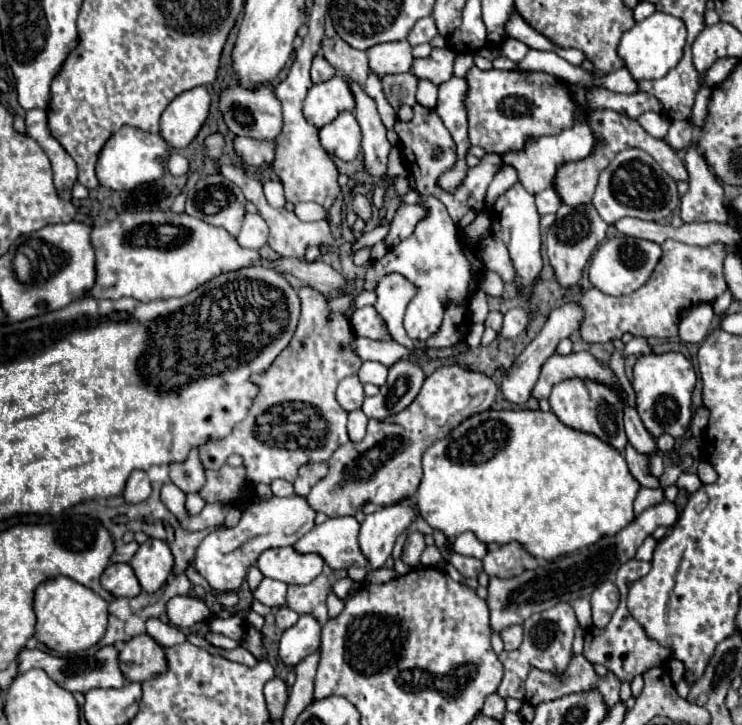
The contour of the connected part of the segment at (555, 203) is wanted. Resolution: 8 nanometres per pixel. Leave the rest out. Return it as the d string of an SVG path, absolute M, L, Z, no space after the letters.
M546 188L542 192L536 194L536 208L538 208L538 214L544 216L544 214L550 214L550 212L556 212L560 208L562 200L560 196L556 194L554 188Z

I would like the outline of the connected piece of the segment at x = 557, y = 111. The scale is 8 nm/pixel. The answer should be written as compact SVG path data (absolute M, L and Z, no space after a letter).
M476 66L466 74L468 80L468 124L470 124L470 144L484 148L488 154L506 154L524 150L524 144L538 140L540 136L554 136L566 128L574 126L574 114L578 110L576 100L564 80L558 80L546 72L524 72L524 70L478 70Z

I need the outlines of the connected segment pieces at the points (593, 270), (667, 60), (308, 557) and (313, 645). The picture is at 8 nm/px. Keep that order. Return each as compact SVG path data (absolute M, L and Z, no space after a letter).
M614 236L606 244L600 244L596 254L592 256L592 264L588 270L588 278L594 288L610 296L624 296L640 288L656 268L660 260L662 248L654 242L632 238L632 236Z
M654 12L646 20L634 24L634 28L630 28L622 36L620 46L618 46L618 54L624 60L630 74L634 76L634 80L656 80L656 78L666 76L668 70L672 70L680 62L684 44L686 44L684 22L672 14Z
M286 546L266 550L256 566L266 578L284 584L308 584L322 572L324 560L318 554L296 554L292 546Z
M302 614L298 622L282 634L280 656L284 664L294 666L310 652L320 648L320 624L312 614Z

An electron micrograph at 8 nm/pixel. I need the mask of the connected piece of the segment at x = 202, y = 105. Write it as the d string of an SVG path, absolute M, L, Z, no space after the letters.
M206 86L178 94L160 118L160 134L172 148L186 148L208 118L210 94Z

